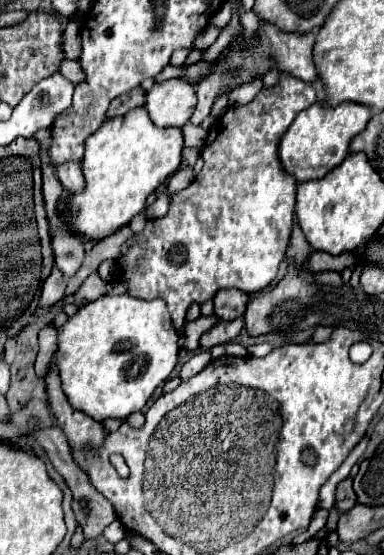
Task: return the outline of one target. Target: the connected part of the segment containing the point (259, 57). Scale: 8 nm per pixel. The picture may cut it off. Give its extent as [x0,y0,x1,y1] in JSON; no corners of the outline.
[191,20,317,124]

